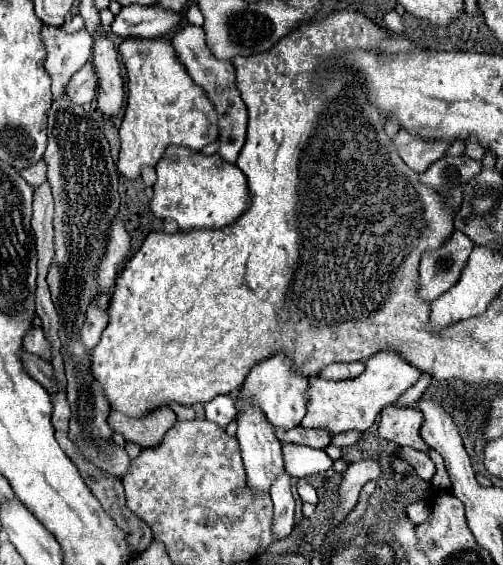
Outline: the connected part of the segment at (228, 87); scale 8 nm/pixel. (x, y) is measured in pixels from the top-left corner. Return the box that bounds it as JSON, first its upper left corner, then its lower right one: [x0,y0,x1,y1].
[172,23,248,163]

